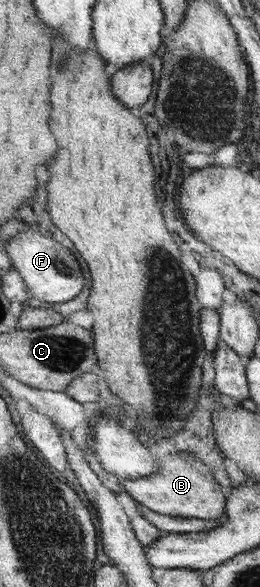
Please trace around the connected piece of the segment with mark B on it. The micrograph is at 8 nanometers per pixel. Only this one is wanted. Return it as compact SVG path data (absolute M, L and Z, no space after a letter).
M178 451L161 456L158 459L158 464L161 466L159 473L135 480L126 478L123 490L146 508L163 515L206 520L222 519L226 513L228 499L225 499L221 485L215 478L196 470L187 461L189 455L193 457L189 452Z

